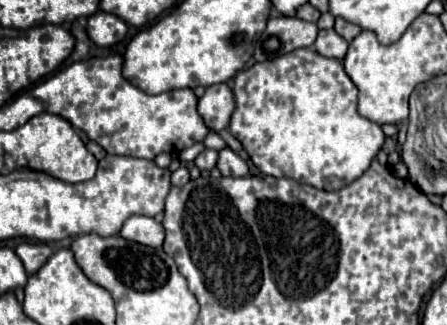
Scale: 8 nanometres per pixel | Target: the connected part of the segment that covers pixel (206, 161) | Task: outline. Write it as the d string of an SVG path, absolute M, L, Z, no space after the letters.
M203 150L197 158L195 158L195 166L199 168L199 170L211 170L213 166L215 166L215 162L217 162L217 150Z

